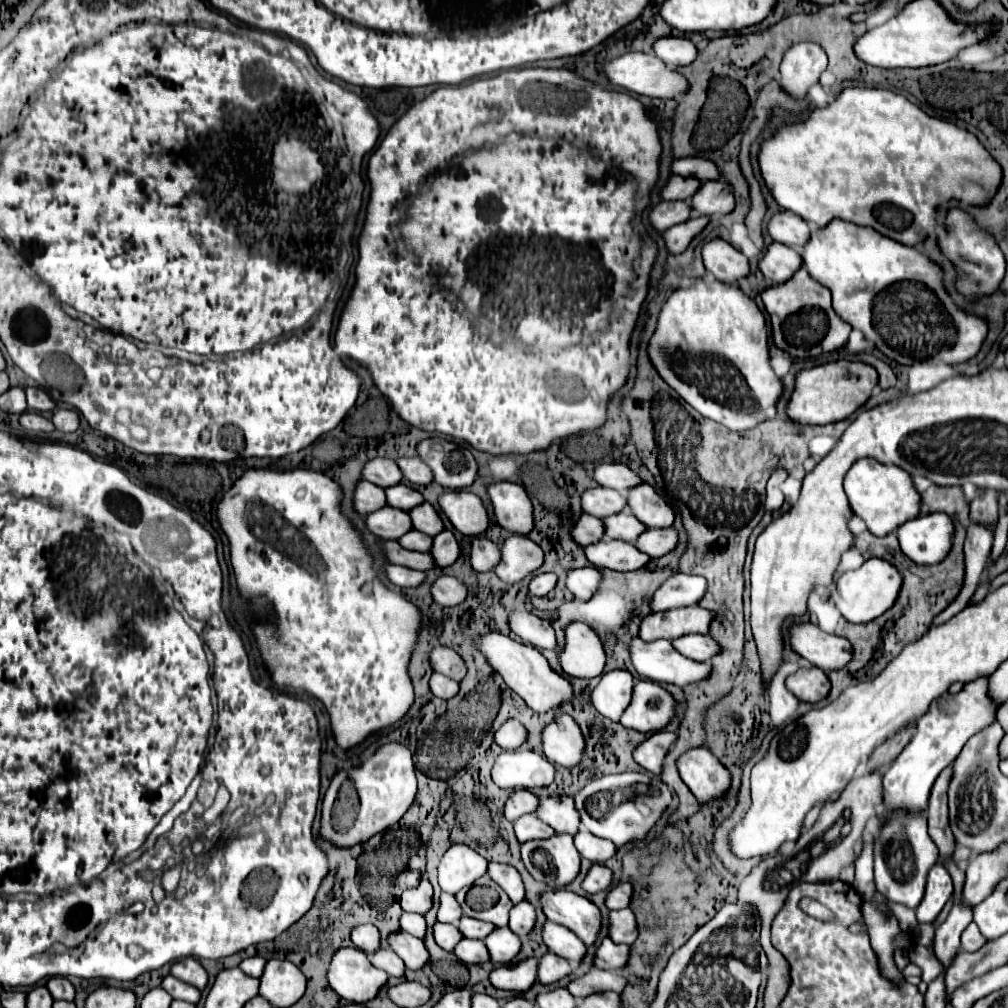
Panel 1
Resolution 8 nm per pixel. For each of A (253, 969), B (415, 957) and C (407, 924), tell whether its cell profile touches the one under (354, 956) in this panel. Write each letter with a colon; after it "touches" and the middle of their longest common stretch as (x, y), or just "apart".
A: apart
B: apart
C: apart

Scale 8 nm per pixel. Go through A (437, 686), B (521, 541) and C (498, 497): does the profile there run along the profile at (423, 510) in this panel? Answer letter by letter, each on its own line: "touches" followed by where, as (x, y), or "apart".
A: apart
B: apart
C: apart

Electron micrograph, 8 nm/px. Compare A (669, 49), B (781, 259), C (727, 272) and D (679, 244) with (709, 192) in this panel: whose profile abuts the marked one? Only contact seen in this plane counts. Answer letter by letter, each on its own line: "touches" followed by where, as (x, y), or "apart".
A: apart
B: apart
C: apart
D: touches (701, 214)

